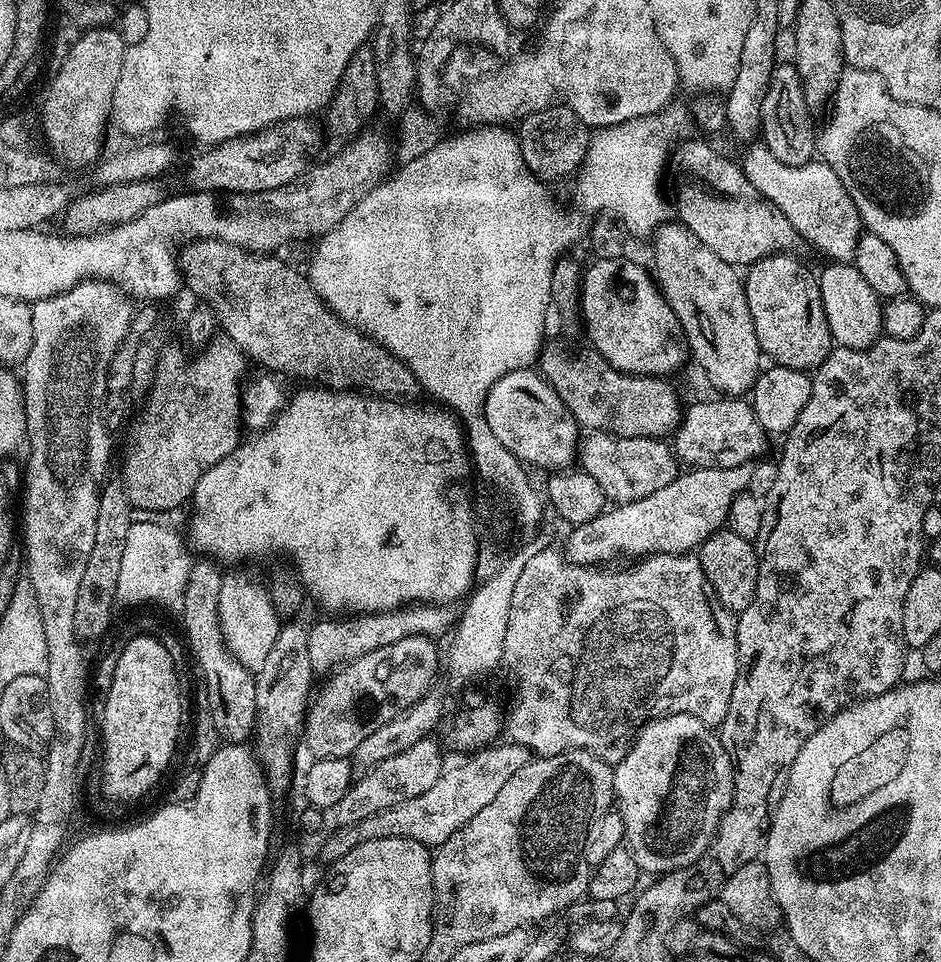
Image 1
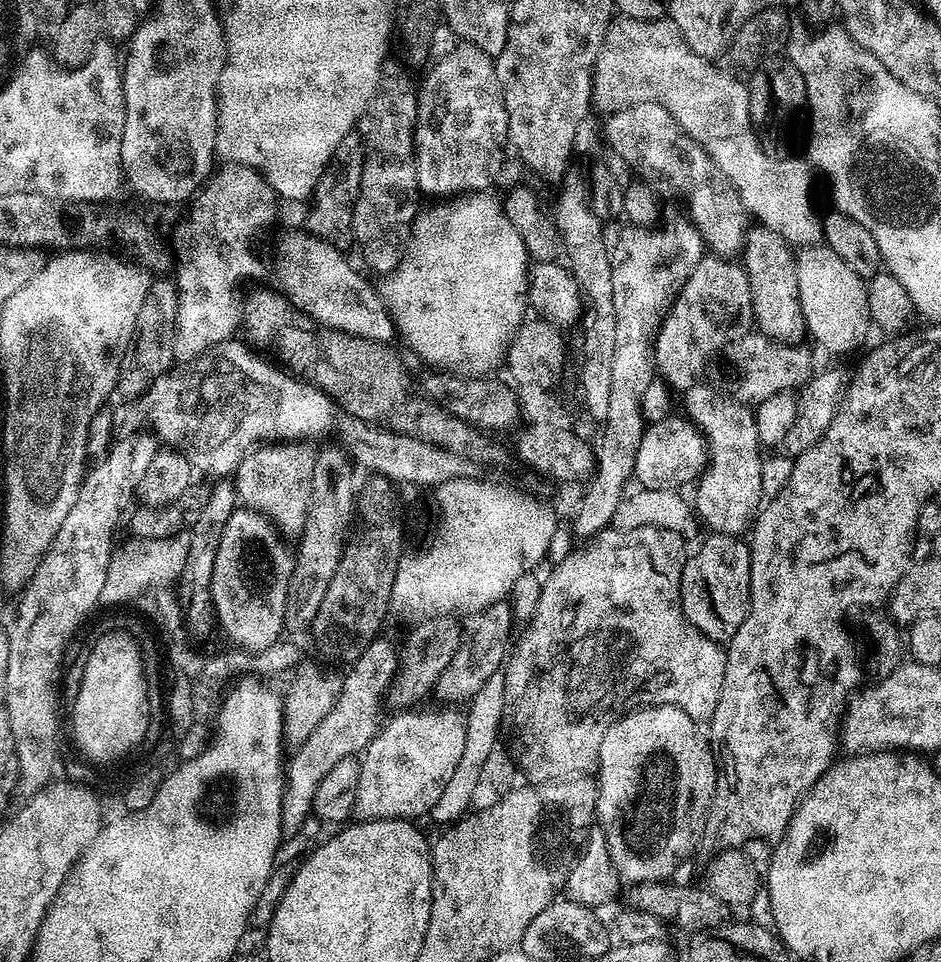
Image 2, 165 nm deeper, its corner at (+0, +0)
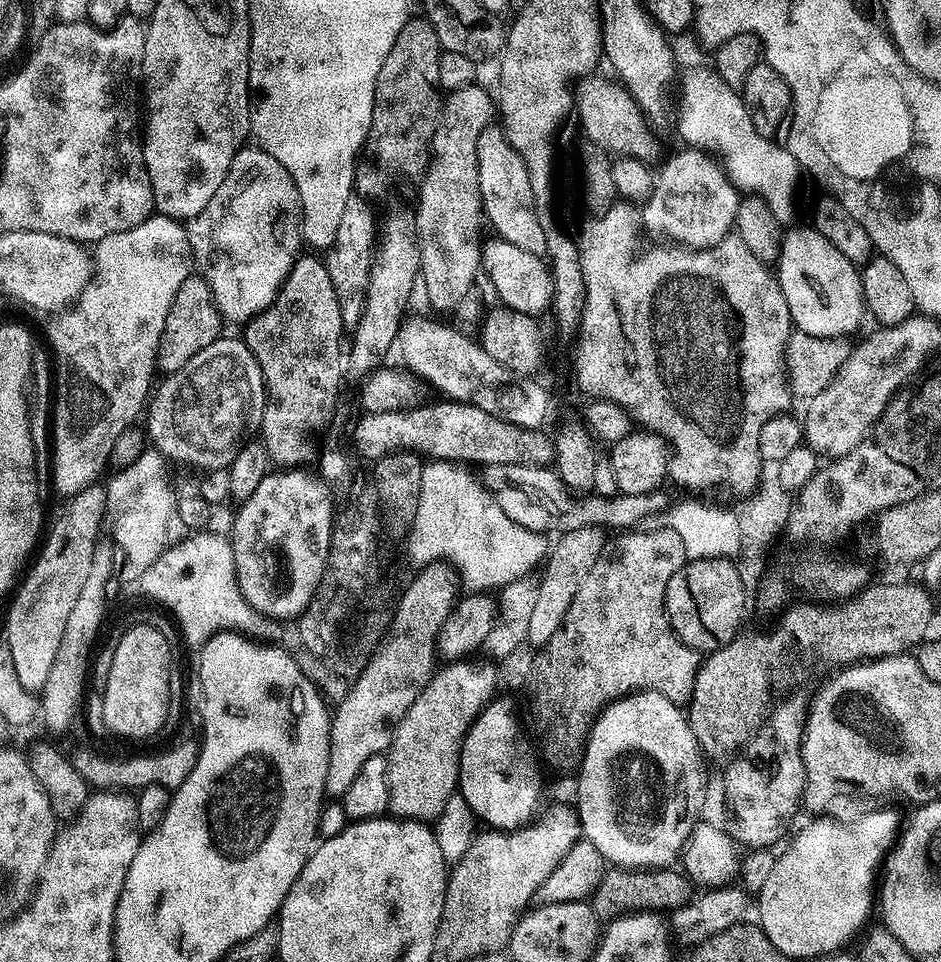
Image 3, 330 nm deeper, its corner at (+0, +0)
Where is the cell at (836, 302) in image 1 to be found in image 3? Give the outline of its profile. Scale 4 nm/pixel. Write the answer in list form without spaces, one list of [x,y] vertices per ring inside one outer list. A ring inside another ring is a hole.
[[[807,226],[808,228],[792,228],[783,233],[780,242],[780,258],[778,261],[778,279],[780,282],[780,289],[786,298],[786,306],[790,310],[790,318],[794,325],[795,331],[805,332],[811,336],[847,336],[853,335],[852,331],[860,324],[860,319],[865,319],[866,309],[864,306],[864,295],[862,294],[862,286],[860,285],[860,272],[857,265],[850,262],[850,258],[846,258],[841,252],[832,245],[827,238],[822,238],[822,234],[814,226]]]

